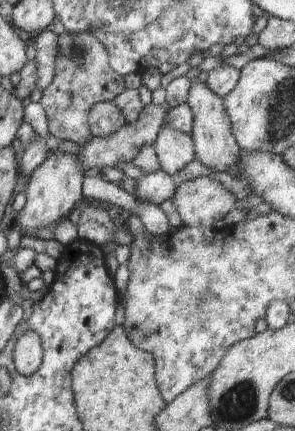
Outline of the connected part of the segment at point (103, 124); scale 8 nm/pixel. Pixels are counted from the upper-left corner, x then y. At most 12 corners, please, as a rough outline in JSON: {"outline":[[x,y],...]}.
{"outline":[[114,102],[89,111],[91,137],[109,137],[127,125]]}

